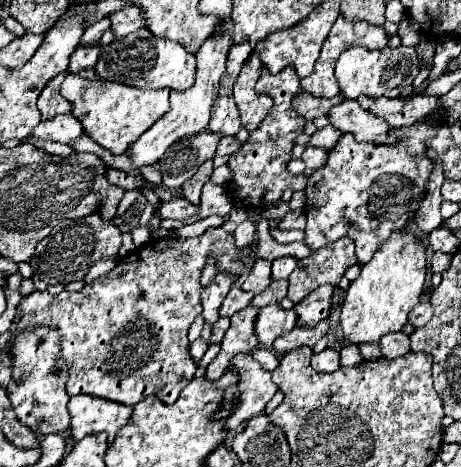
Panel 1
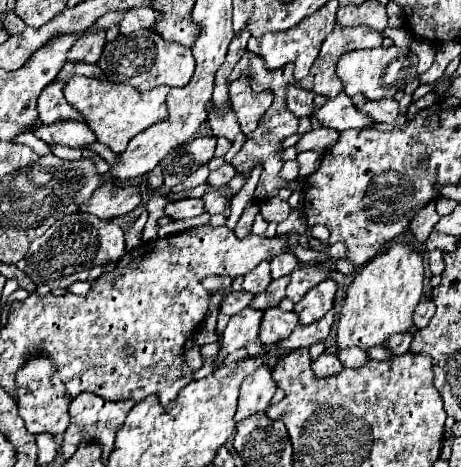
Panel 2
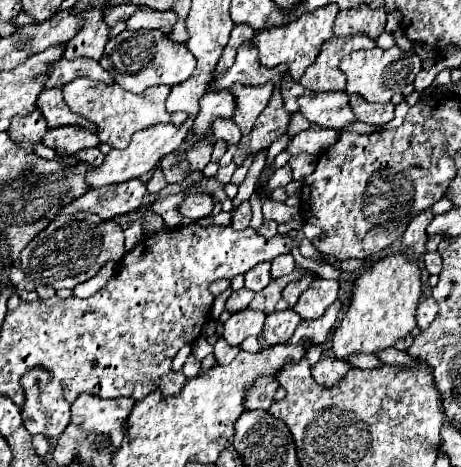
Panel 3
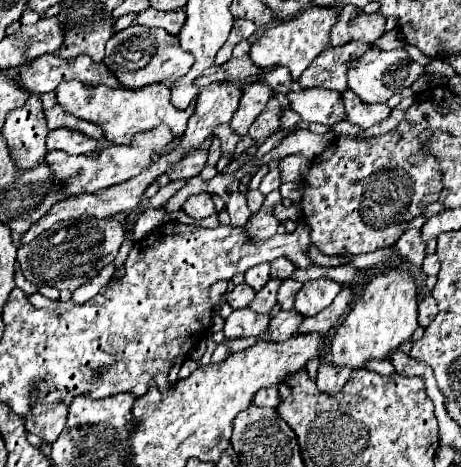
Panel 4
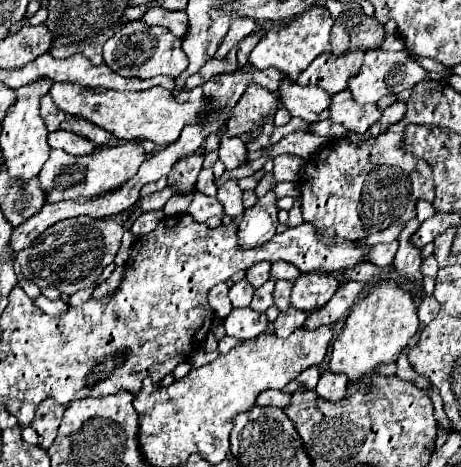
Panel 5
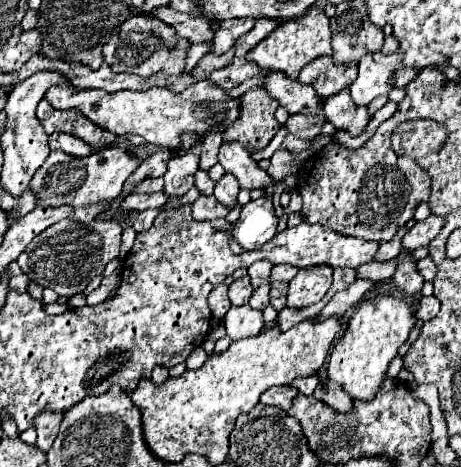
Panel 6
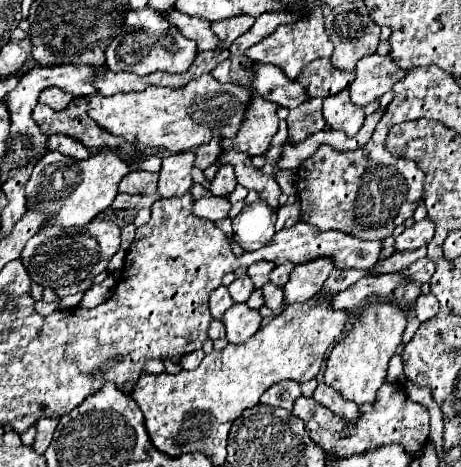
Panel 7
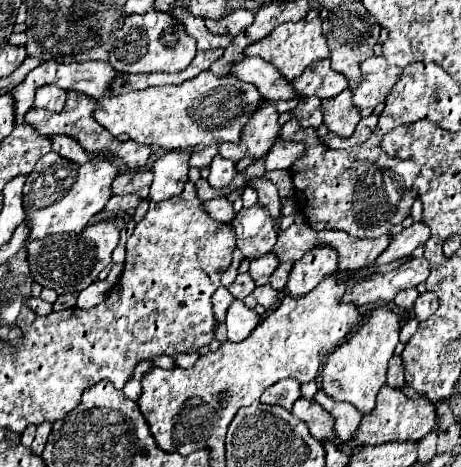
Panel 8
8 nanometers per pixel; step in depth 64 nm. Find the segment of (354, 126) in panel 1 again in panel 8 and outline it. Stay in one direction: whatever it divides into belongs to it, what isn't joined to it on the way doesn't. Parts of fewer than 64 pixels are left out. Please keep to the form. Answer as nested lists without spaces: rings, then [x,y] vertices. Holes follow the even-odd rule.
[[[244,58],[242,62],[232,64],[232,74],[242,82],[250,82],[260,90],[260,96],[266,100],[290,100],[296,96],[292,84],[266,60]]]

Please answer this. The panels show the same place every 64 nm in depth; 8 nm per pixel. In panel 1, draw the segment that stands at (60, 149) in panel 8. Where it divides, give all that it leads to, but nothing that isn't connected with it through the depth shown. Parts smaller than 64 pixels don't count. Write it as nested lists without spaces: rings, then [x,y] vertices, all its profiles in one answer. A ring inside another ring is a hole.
[[[56,116],[48,122],[40,122],[32,130],[34,138],[62,142],[62,144],[70,144],[72,140],[80,138],[82,134],[84,134],[84,128],[82,128],[80,120],[76,120],[74,116]]]

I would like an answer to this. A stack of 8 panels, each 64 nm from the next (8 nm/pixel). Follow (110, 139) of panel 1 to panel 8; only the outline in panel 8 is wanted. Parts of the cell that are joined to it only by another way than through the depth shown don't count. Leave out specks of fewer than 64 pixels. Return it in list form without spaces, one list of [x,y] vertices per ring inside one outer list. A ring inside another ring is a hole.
[[[204,70],[178,86],[144,88],[102,100],[94,110],[94,118],[110,134],[126,134],[138,144],[160,146],[164,150],[190,150],[198,144],[208,146],[212,140],[238,144],[244,124],[262,102],[256,86],[236,76],[214,76],[210,70]],[[46,84],[46,86],[40,86],[36,90],[32,108],[44,108],[44,110],[60,112],[64,108],[64,102],[66,102],[66,92],[62,88]]]

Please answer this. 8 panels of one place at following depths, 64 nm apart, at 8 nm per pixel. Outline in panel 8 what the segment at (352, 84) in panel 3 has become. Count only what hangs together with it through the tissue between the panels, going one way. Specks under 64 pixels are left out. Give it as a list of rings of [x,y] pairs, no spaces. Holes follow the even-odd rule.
[[[370,56],[362,64],[362,82],[354,92],[356,108],[374,108],[384,102],[392,86],[400,80],[402,68],[390,66],[382,56]]]

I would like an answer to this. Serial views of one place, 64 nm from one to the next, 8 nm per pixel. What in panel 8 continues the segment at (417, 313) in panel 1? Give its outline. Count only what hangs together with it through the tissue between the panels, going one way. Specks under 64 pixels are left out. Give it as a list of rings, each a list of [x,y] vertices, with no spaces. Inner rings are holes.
[[[424,292],[424,294],[418,296],[418,300],[414,304],[414,314],[420,322],[430,318],[436,310],[438,310],[438,298],[436,298],[434,292]]]

